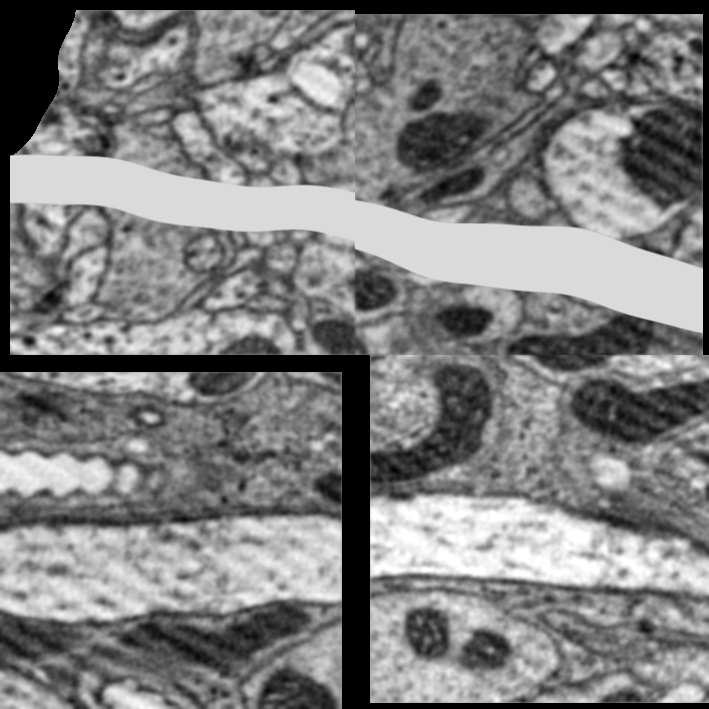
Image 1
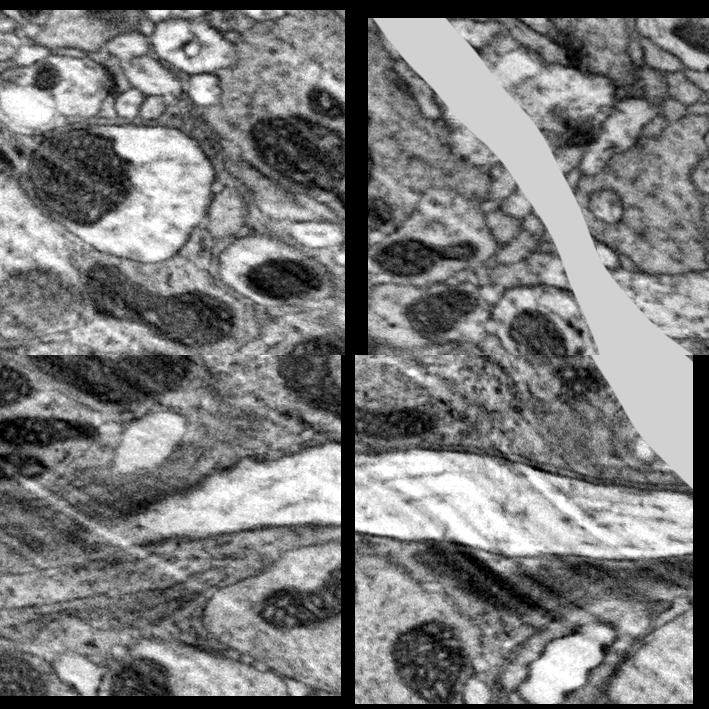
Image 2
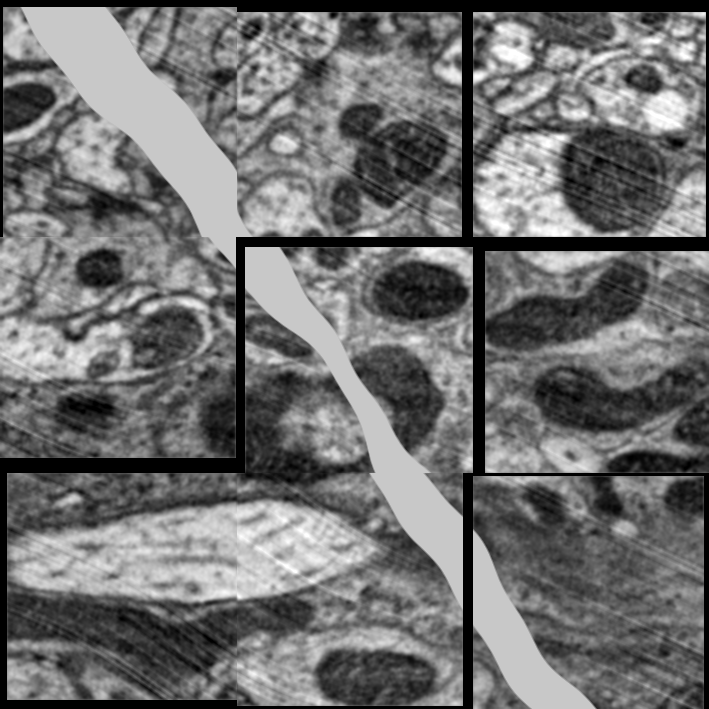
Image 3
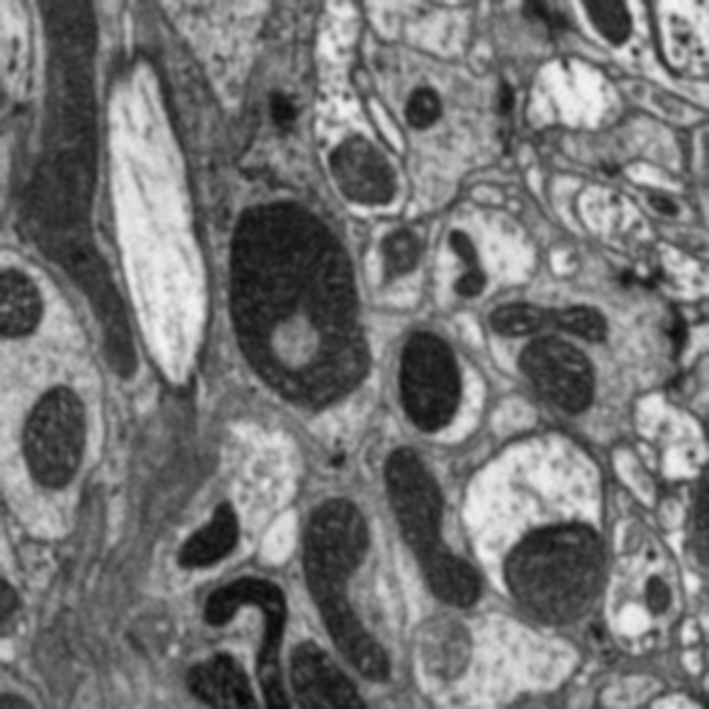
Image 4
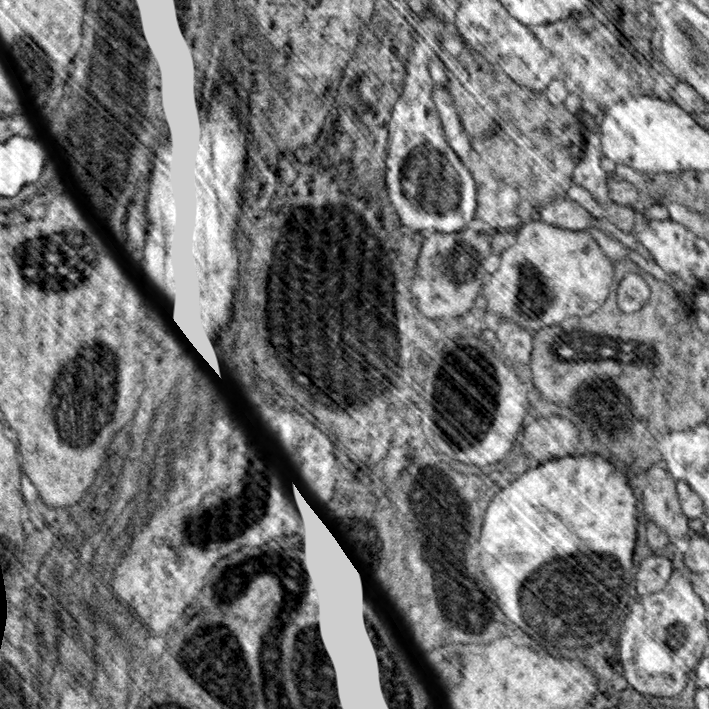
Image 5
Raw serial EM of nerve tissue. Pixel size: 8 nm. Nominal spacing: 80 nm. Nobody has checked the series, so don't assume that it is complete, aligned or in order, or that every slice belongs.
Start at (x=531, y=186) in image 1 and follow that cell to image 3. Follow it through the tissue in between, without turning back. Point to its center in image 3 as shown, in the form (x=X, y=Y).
(x=444, y=215)

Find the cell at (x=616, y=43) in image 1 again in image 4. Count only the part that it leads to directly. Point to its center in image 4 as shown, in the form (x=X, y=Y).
(x=626, y=469)

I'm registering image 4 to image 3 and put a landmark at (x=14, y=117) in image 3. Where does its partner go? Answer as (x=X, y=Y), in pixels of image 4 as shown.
(x=595, y=12)

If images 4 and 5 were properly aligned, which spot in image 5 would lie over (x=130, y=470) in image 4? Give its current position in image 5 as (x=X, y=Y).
(x=163, y=438)

